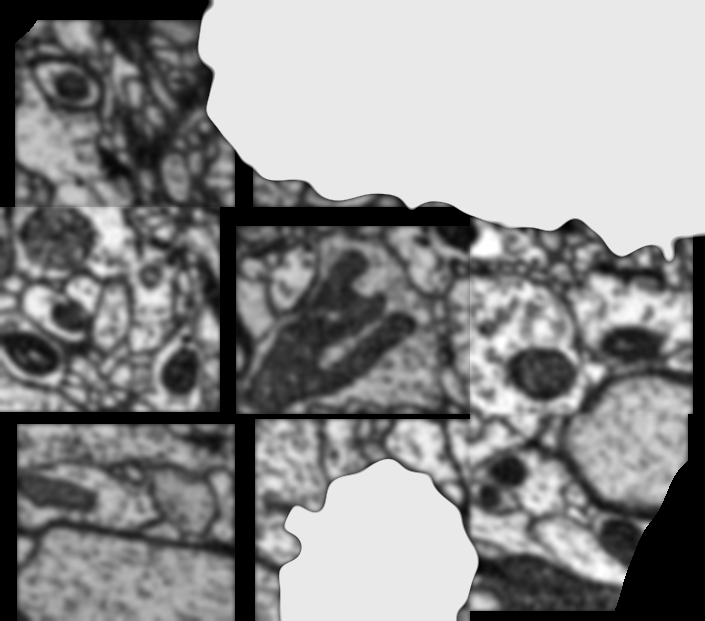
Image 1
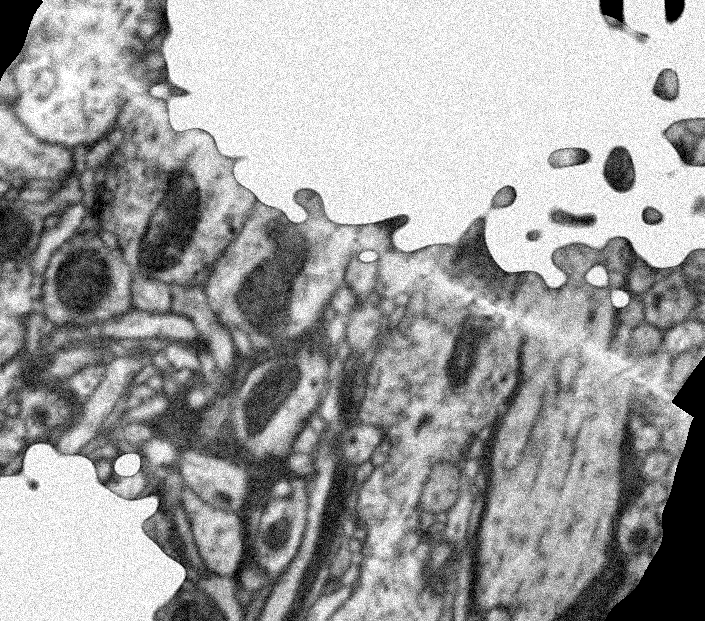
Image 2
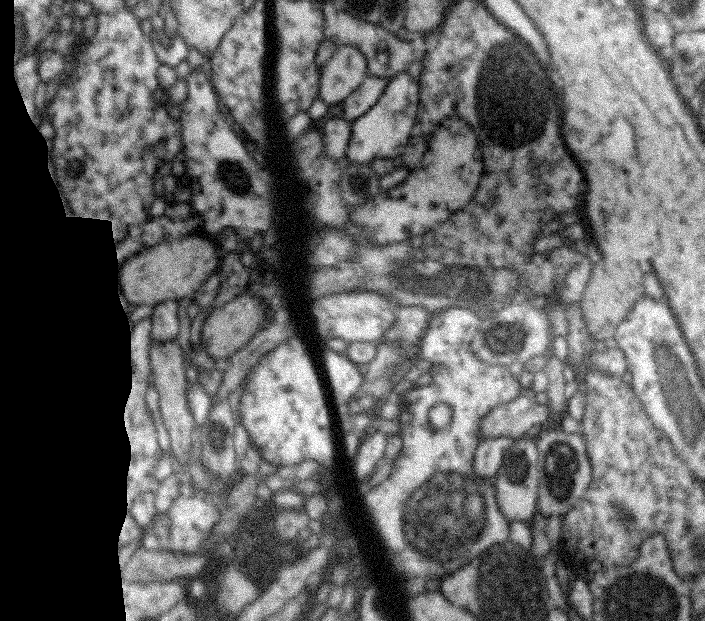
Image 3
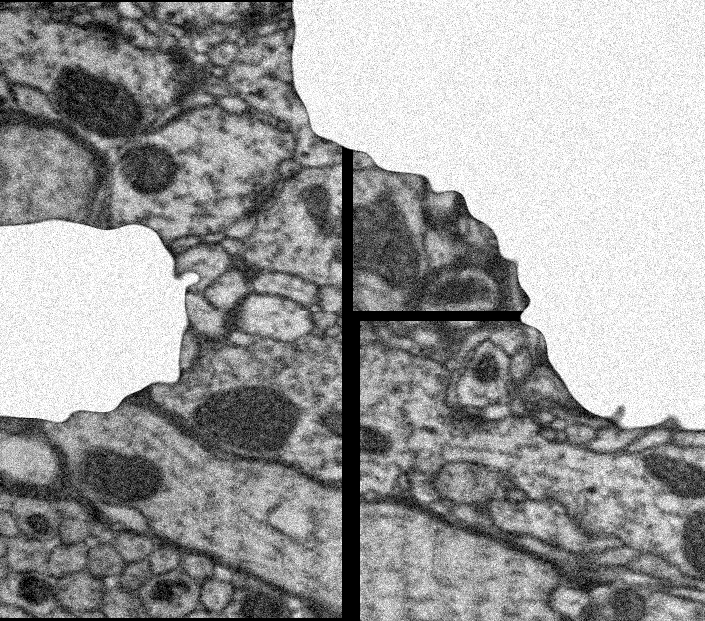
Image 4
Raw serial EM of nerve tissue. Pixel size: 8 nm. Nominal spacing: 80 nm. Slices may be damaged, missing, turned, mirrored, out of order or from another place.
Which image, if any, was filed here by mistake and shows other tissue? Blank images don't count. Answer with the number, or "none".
none

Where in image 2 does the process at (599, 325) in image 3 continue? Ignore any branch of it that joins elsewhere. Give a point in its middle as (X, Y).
(441, 491)

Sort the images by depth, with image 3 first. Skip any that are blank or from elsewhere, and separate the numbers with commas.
3, 1, 4, 2

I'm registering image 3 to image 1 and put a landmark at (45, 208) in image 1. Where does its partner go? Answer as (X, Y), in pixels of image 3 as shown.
(421, 543)

